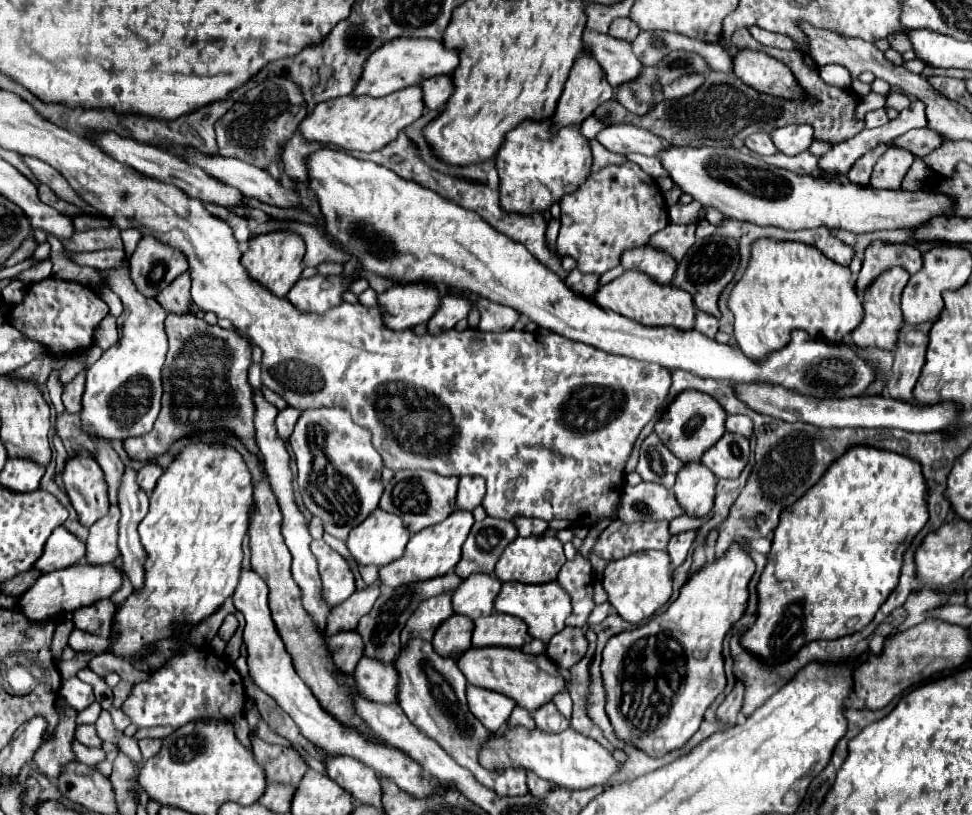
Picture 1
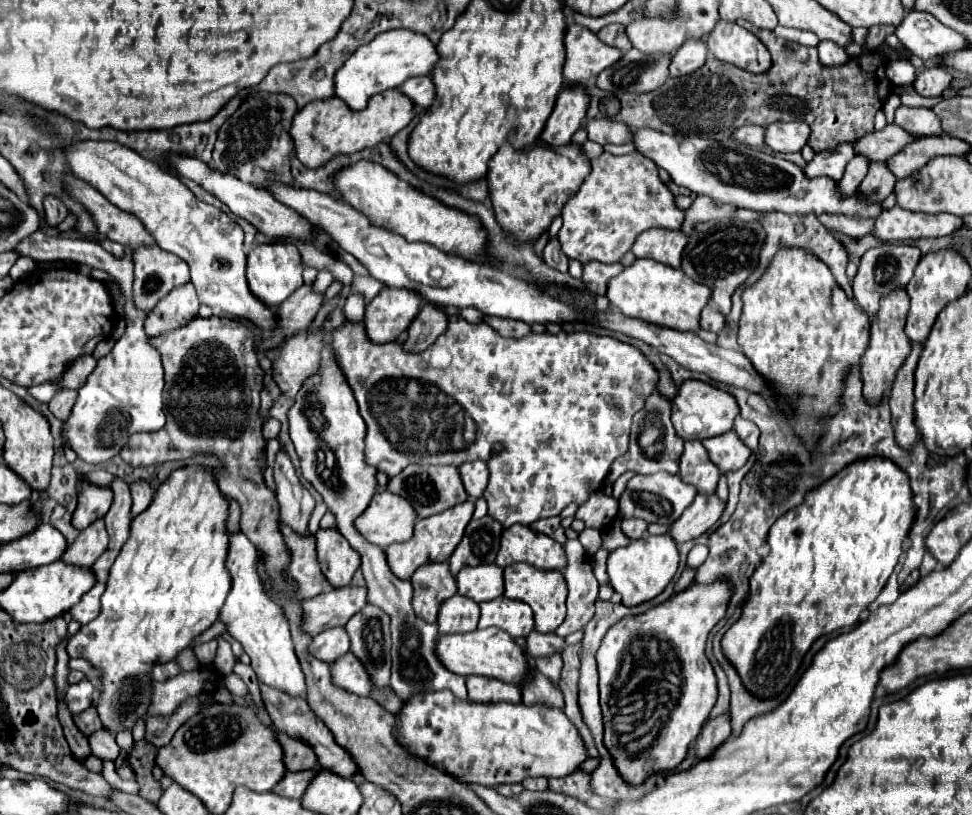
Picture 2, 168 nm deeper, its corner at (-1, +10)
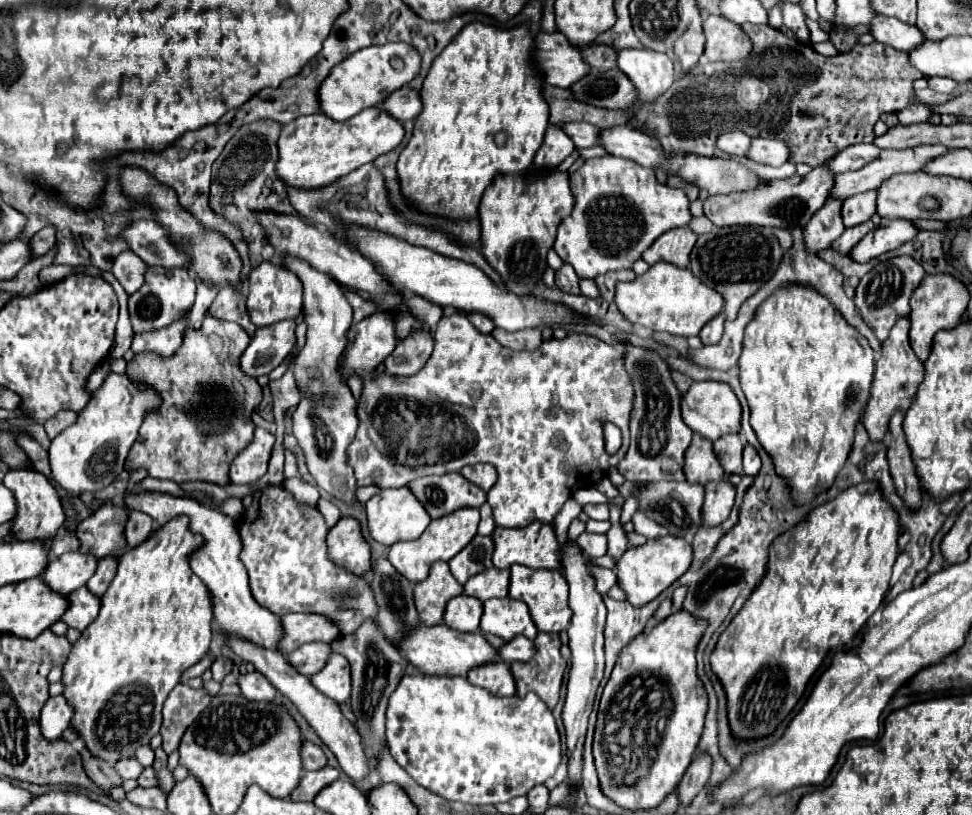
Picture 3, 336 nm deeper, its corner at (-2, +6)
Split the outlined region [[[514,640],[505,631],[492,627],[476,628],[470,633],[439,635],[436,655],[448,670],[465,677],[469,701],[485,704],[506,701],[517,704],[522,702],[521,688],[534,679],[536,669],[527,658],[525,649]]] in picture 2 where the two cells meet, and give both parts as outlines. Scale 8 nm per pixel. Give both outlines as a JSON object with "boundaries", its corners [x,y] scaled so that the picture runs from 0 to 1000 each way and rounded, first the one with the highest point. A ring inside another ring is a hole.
{"boundaries":[[[[506,769],[490,771],[484,777],[452,779],[449,804],[461,822],[475,831],[501,831],[503,834],[514,834],[520,839],[531,840],[531,844],[540,844],[549,833],[551,821],[542,807],[540,796],[529,785],[520,774]]],[[[481,829],[478,832],[478,838],[480,856],[488,863],[502,864],[521,860],[532,864],[537,861],[536,844],[531,844],[531,840],[493,829]]]]}

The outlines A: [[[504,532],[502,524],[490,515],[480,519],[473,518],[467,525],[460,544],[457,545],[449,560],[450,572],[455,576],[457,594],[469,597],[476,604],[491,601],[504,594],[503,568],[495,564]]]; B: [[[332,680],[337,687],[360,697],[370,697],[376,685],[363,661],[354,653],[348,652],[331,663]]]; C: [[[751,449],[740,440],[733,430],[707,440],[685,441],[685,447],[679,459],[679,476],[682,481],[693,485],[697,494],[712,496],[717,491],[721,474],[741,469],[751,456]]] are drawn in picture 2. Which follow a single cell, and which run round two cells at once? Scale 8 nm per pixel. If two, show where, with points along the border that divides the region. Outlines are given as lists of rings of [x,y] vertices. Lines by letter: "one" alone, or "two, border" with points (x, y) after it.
A: two, border (494, 564), (467, 565), (454, 575)
B: one
C: two, border (702, 442), (701, 444), (706, 450), (709, 459), (721, 473)

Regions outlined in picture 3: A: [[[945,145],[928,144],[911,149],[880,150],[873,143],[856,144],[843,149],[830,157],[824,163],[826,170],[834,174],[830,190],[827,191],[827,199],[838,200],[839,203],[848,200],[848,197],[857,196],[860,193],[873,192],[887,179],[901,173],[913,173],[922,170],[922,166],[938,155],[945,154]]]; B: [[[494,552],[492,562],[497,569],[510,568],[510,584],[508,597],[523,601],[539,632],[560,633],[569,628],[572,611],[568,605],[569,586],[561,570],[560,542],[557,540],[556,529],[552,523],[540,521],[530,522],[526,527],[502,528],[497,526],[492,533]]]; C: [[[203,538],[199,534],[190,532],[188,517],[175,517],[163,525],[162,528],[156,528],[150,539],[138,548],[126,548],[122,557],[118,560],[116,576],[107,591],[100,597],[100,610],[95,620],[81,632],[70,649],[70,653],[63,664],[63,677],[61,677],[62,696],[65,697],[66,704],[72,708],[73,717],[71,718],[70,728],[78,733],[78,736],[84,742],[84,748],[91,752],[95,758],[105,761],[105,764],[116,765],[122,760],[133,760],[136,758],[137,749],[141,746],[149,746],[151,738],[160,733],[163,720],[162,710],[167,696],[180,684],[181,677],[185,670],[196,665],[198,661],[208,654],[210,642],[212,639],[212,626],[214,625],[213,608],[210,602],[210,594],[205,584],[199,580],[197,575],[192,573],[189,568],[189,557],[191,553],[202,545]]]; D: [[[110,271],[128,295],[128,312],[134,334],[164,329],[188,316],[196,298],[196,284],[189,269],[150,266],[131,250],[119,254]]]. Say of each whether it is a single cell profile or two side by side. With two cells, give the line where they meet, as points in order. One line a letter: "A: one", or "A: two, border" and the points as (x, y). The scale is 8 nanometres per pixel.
A: two, border (880, 150), (876, 157), (860, 168), (834, 174)
B: two, border (510, 568), (514, 563), (518, 563), (533, 568), (560, 569)
C: one
D: two, border (150, 266), (144, 275), (144, 283), (128, 296)

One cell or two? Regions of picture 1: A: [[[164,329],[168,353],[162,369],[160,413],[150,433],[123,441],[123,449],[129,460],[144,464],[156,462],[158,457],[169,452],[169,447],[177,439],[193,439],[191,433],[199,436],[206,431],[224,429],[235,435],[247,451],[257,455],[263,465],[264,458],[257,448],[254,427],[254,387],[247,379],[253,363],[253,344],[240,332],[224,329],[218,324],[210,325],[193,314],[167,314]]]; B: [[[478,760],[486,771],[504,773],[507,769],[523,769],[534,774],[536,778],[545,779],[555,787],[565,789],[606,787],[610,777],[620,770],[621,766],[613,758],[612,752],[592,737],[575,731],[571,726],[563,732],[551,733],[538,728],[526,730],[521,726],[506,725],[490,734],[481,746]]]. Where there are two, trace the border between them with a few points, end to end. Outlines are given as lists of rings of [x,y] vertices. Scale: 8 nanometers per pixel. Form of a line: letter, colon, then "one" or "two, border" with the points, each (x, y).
A: one
B: one

